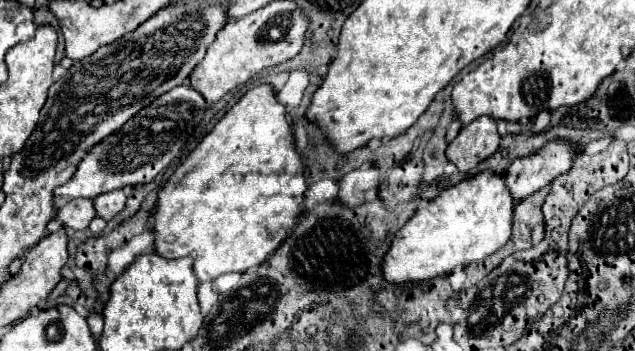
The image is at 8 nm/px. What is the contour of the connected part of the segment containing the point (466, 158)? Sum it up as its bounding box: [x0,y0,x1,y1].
[446,116,500,172]

